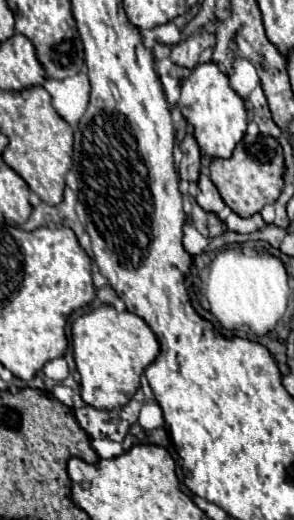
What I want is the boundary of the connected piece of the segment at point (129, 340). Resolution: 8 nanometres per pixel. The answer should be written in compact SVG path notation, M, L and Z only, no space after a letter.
M103 305L95 311L81 315L73 323L73 357L77 363L77 371L81 375L81 397L87 405L95 409L125 407L135 395L135 391L141 387L141 373L155 361L157 355L159 355L159 341L155 333L149 329L149 325L141 317L129 311L119 313L113 307Z

